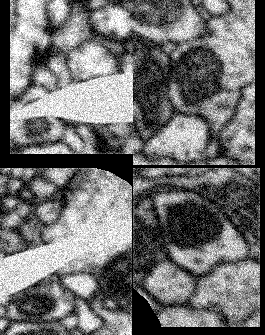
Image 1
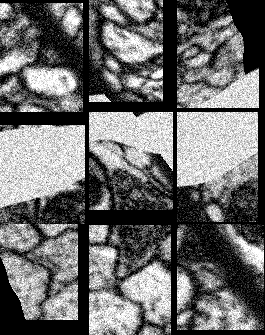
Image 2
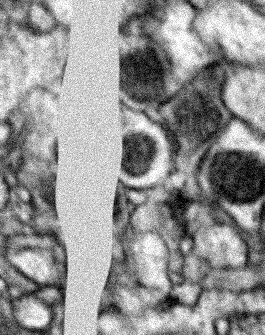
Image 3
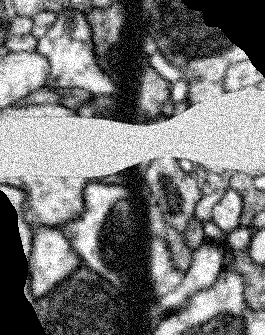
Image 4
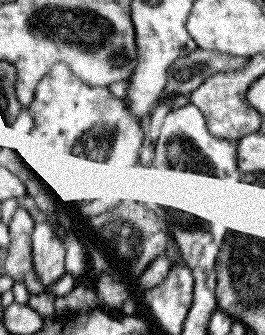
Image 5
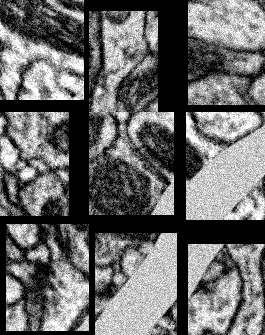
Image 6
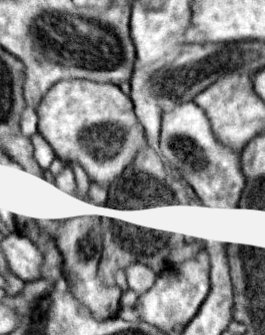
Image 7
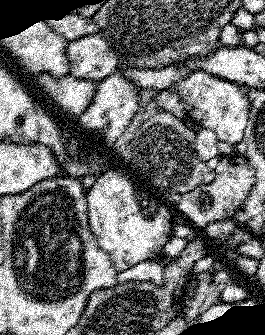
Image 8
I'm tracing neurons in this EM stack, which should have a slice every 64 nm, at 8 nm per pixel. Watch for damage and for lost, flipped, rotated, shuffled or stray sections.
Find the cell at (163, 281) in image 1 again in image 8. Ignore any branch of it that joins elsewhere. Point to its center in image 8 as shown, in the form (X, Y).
(91, 56)

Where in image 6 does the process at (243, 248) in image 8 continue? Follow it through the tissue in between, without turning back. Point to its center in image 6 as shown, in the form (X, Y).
(42, 256)

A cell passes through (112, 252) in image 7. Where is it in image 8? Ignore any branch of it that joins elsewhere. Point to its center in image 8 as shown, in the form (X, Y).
(162, 158)

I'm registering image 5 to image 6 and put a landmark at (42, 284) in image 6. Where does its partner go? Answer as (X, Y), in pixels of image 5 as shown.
(55, 317)

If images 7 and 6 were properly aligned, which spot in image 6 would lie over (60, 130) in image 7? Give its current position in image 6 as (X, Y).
(27, 135)

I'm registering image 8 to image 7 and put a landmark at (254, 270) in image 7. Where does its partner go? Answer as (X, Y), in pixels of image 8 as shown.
(163, 34)

